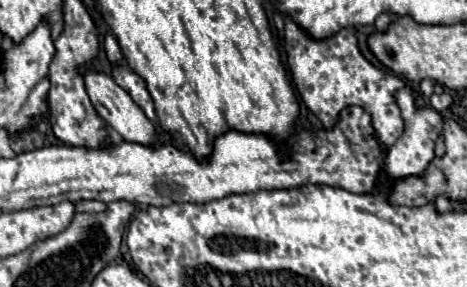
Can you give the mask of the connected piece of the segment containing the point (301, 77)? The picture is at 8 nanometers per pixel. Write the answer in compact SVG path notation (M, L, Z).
M286 18L284 50L288 56L288 68L294 86L302 102L320 118L324 128L332 128L342 108L356 104L372 116L372 126L382 146L390 148L390 144L394 144L404 132L404 120L396 104L396 92L404 86L404 82L398 76L388 74L370 64L362 56L358 40L352 32L340 30L336 36L330 36L326 40L312 40L302 28L298 28L290 18Z

